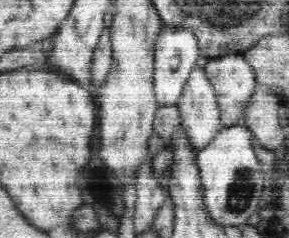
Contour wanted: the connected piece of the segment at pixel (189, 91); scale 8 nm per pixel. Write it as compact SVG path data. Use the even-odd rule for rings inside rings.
M195 65L190 71L176 106L196 155L223 127L216 93L204 68Z

